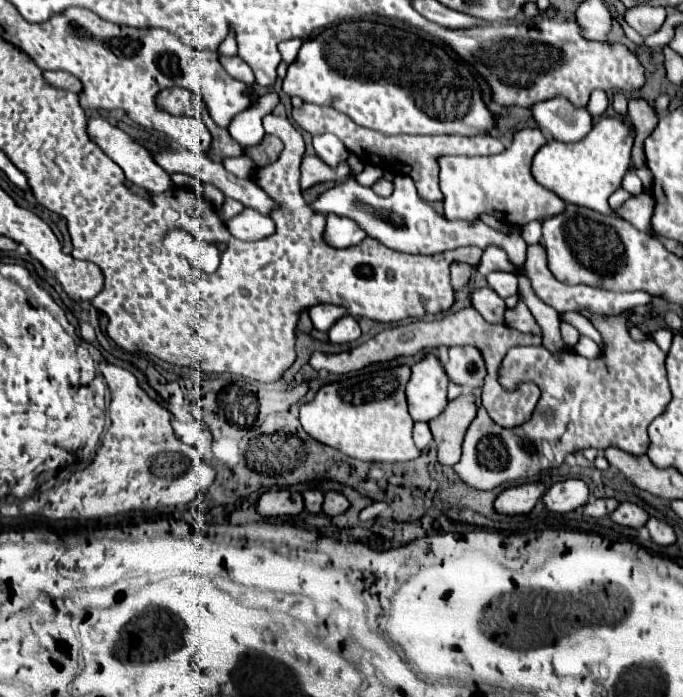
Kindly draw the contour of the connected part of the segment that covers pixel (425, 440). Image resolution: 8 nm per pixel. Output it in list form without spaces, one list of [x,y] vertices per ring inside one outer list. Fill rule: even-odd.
[[[414,423],[414,443],[416,447],[422,451],[424,447],[428,447],[432,441],[432,433],[430,433],[430,427],[428,423]]]

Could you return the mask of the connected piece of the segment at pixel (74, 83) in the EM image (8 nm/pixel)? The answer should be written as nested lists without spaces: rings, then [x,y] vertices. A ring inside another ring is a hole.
[[[44,71],[44,77],[46,77],[46,83],[50,83],[54,87],[60,87],[60,89],[68,89],[68,91],[74,91],[74,93],[80,93],[80,89],[82,89],[82,83],[70,73]]]

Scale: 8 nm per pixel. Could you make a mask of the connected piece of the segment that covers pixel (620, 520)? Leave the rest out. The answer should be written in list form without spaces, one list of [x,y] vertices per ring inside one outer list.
[[[626,501],[626,503],[620,503],[618,509],[616,509],[610,517],[612,517],[612,521],[618,523],[618,525],[638,529],[638,527],[646,525],[646,521],[648,521],[650,515],[648,515],[648,511],[642,509],[640,505],[636,505],[636,503],[628,503],[628,501]]]

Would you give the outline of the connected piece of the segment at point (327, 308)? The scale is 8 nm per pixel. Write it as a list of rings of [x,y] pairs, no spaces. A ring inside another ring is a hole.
[[[314,305],[310,307],[310,319],[318,331],[328,331],[348,311],[340,305]]]

